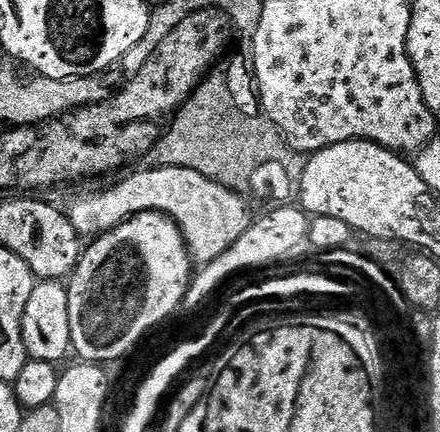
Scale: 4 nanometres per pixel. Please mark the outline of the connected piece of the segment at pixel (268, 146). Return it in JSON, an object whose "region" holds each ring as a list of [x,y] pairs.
{"region":[[[199,87],[198,95],[189,95],[188,102],[180,106],[176,116],[172,118],[159,143],[146,154],[149,166],[169,165],[170,167],[186,167],[190,171],[199,169],[214,169],[210,163],[214,159],[208,159],[206,155],[200,155],[198,151],[204,151],[204,147],[198,147],[198,141],[204,141],[204,135],[216,135],[212,141],[216,141],[216,153],[222,151],[224,165],[216,165],[216,171],[208,171],[206,179],[217,181],[227,189],[241,195],[252,193],[251,180],[253,174],[260,166],[272,166],[272,170],[279,169],[283,176],[287,177],[291,185],[295,186],[298,174],[302,169],[302,161],[296,150],[291,149],[284,136],[276,130],[276,124],[268,120],[263,112],[259,115],[244,115],[238,113],[232,105],[232,97],[228,97],[226,87]]]}

